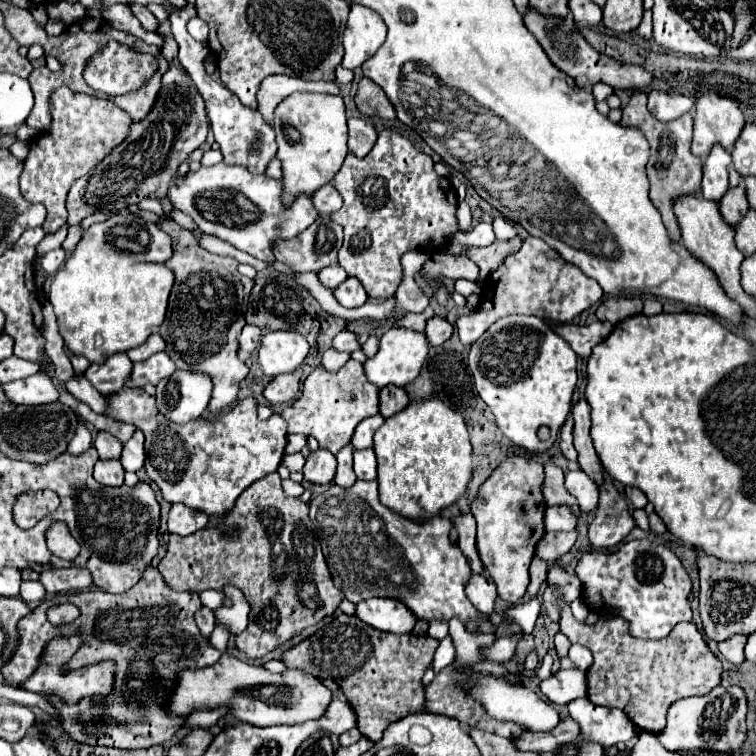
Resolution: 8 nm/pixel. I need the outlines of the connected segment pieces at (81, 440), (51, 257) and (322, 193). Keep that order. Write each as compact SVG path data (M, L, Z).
M79 422L79 428L77 428L77 432L75 432L75 436L73 436L73 440L69 442L69 446L67 446L67 452L69 454L83 454L85 450L89 450L92 446L92 436L89 430L85 428L85 424L83 422Z
M59 248L59 250L53 250L53 252L47 252L41 260L41 268L47 272L47 276L53 276L59 266L65 262L65 250Z
M329 182L329 184L323 184L315 194L313 194L313 204L315 208L319 210L319 214L331 214L335 210L341 208L343 200L339 196L339 192L335 190L335 186Z

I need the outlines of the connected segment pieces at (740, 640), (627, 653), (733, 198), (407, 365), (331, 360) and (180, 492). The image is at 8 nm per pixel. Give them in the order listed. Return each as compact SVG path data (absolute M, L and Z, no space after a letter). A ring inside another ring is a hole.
M731 636L731 640L719 642L719 652L723 654L725 660L729 660L731 664L741 664L745 660L743 648L745 648L747 638L745 636Z
M565 606L561 610L561 632L571 642L579 642L579 644L587 646L593 652L595 662L587 670L589 700L593 704L623 710L633 720L633 724L637 724L639 728L643 728L647 732L663 730L667 710L669 710L669 706L673 702L677 702L681 698L687 698L687 696L703 696L703 694L711 692L721 682L721 662L709 650L709 646L705 644L703 636L699 634L699 630L697 630L697 626L693 622L679 622L671 630L671 634L661 638L661 640L641 640L641 638L631 636L629 622L623 620L621 616L617 616L617 618L603 616L597 624L587 626L587 624L577 622L573 618L573 614L571 614L571 608Z
M743 182L737 188L731 188L727 192L727 196L723 196L723 202L719 204L719 210L721 210L723 220L729 226L733 226L733 228L743 220L743 216L749 210L747 198L745 198L745 184Z
M389 328L379 342L379 352L369 358L363 368L365 374L369 378L369 382L373 382L377 388L385 388L387 384L395 384L395 386L405 386L411 380L417 378L425 356L427 356L429 348L427 348L427 338L425 334L419 332L411 332L411 330L403 330L403 328Z
M329 348L325 354L323 354L323 366L327 368L327 370L339 370L347 360L351 358L351 354L347 354L347 352L339 352L339 350L335 350L335 348Z
M125 388L125 390L119 390L119 392L115 392L115 394L109 394L109 396L107 396L107 416L115 418L115 420L121 420L121 422L129 422L129 424L137 426L137 428L145 434L145 448L147 448L145 470L147 470L149 478L157 482L157 486L161 488L161 494L163 494L163 498L165 498L167 502L171 502L171 504L181 502L181 504L187 504L187 506L191 506L191 508L195 508L195 510L201 510L201 512L209 514L211 518L219 518L219 526L223 526L223 524L221 524L221 518L223 518L223 516L225 516L225 514L233 508L235 498L237 498L237 496L239 496L239 494L241 494L241 492L243 492L249 484L257 482L259 478L265 478L267 474L271 474L271 472L275 472L275 470L279 468L279 464L281 464L281 460L283 460L285 446L287 446L287 424L285 424L285 420L283 420L281 416L271 416L269 420L259 420L259 416L257 416L257 402L255 402L255 398L245 398L245 400L241 400L241 402L237 402L231 410L221 412L219 416L213 416L213 418L209 418L209 420L207 420L205 416L201 416L199 420L193 420L191 424L171 424L169 420L163 420L163 416L159 416L157 406L155 406L155 398L153 398L153 396L145 394L141 388Z

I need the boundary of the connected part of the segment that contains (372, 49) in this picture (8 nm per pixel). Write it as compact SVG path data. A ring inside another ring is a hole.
M353 4L351 14L347 20L347 28L343 32L343 48L345 56L341 66L355 70L365 60L369 60L385 42L385 24L379 20L377 12L371 8Z

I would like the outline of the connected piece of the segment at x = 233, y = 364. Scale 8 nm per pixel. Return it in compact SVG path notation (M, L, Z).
M165 218L159 220L157 226L173 238L173 256L165 262L165 266L175 274L169 310L161 324L161 338L167 342L165 352L177 368L211 376L213 392L207 410L209 414L219 414L223 408L237 402L239 384L249 372L245 362L237 358L237 336L245 324L245 308L253 280L237 272L237 260L203 250L195 236L175 220Z

